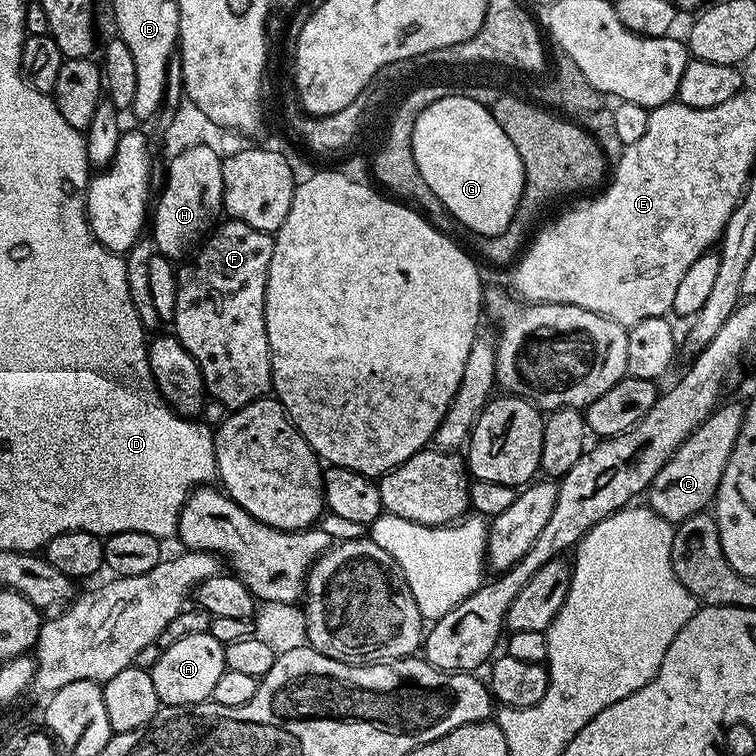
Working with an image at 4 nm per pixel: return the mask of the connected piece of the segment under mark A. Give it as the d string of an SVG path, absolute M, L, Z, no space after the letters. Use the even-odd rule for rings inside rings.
M207 631L202 634L186 634L182 638L178 638L178 642L174 642L174 646L161 651L158 662L150 671L154 690L158 690L161 705L171 706L173 704L205 703L211 697L218 678L222 678L224 670L224 645L218 642L218 638L212 636L211 631Z

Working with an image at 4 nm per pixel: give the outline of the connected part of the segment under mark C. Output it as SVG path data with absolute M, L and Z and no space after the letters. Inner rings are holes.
M721 403L706 422L690 438L676 447L676 453L668 459L666 466L658 470L654 482L646 493L647 507L666 518L672 525L681 524L686 518L705 511L715 501L716 491L722 482L722 470L730 462L730 450L738 442L738 430L742 430L745 405Z

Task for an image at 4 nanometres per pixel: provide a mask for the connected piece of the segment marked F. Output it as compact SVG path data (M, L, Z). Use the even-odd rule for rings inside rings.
M231 218L225 221L224 225L211 229L210 235L188 260L193 259L189 264L181 263L176 268L178 306L174 334L182 342L182 346L186 346L194 362L198 362L207 395L211 399L213 396L218 403L225 404L225 409L235 410L267 397L272 387L272 355L266 334L264 299L274 236L271 232L254 230L254 226L246 226L246 222Z

